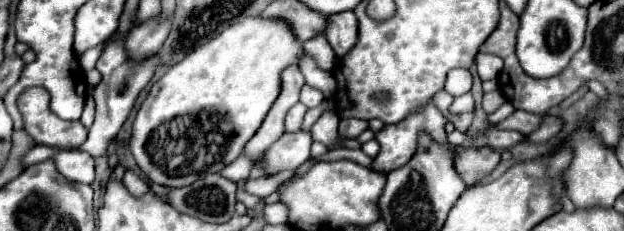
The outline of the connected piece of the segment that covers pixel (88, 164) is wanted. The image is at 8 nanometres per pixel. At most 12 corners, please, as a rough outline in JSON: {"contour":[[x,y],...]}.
{"contour":[[83,150],[55,154],[57,170],[91,184],[95,160]]}

